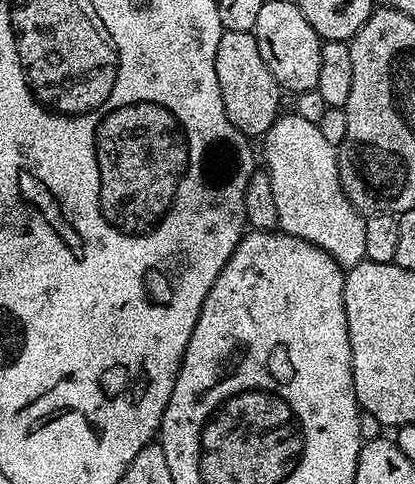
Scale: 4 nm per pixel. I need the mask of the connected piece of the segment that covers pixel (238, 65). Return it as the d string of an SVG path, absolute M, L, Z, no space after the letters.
M222 31L219 50L215 50L215 78L219 78L219 94L223 94L223 106L227 110L227 118L231 118L231 126L235 126L250 138L264 137L282 111L283 89L271 74L271 70L267 70L267 62L263 62L263 54L259 54L259 42L253 37L252 32Z

